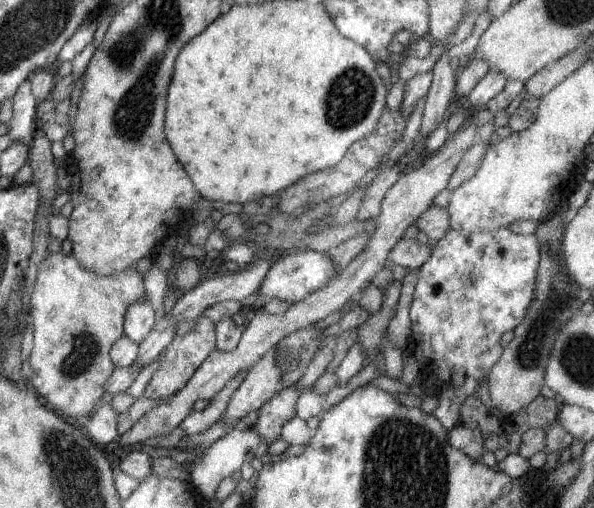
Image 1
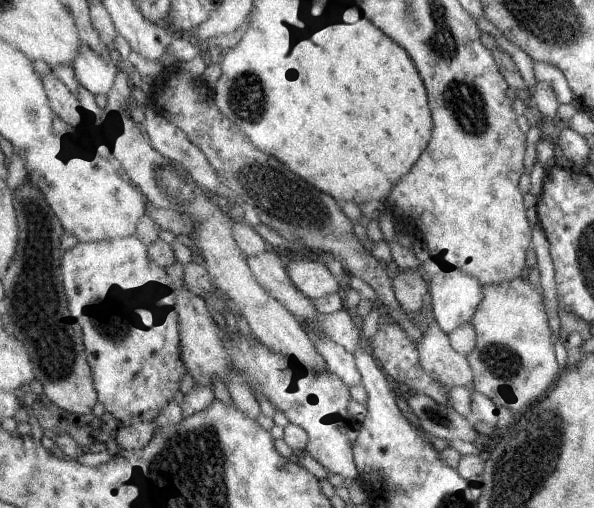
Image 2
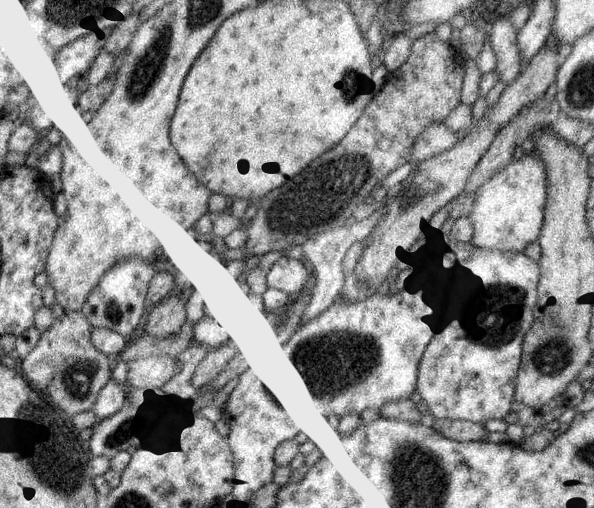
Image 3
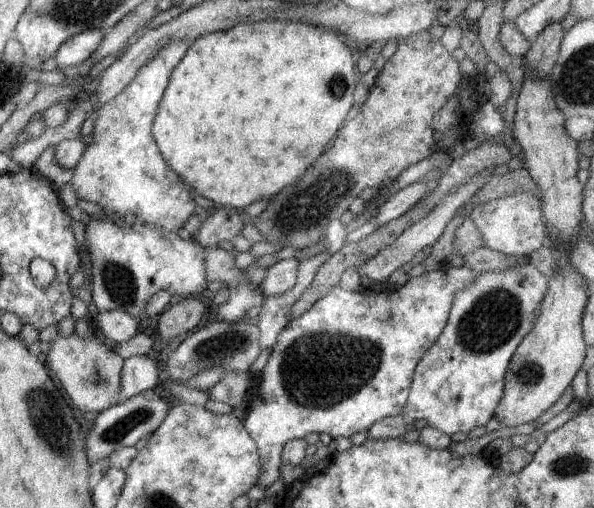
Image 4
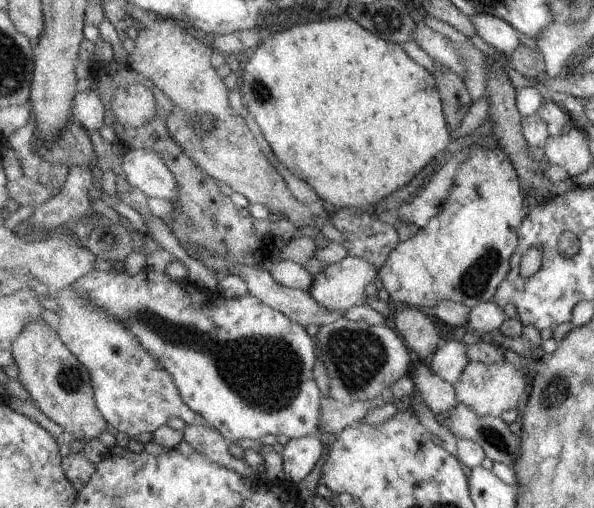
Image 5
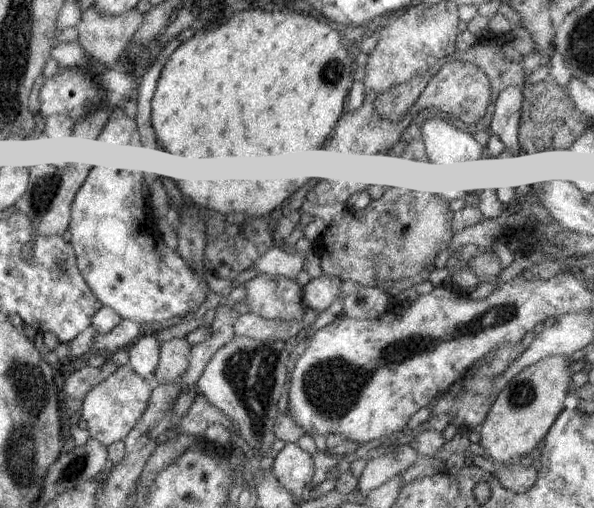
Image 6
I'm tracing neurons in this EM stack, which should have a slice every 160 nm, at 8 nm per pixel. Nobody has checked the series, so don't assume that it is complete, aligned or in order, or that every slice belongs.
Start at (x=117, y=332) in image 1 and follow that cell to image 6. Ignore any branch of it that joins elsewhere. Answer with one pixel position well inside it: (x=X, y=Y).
(x=112, y=410)

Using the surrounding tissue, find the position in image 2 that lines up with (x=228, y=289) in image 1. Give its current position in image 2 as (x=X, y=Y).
(x=365, y=289)

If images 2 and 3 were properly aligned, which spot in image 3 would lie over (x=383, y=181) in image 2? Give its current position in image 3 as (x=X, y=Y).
(x=218, y=176)

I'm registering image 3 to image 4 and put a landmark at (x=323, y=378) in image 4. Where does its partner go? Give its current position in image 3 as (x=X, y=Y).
(x=334, y=371)

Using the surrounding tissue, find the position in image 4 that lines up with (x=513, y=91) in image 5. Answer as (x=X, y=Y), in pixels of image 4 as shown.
(x=80, y=91)

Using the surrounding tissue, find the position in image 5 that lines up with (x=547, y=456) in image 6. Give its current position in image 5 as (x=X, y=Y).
(x=46, y=450)

